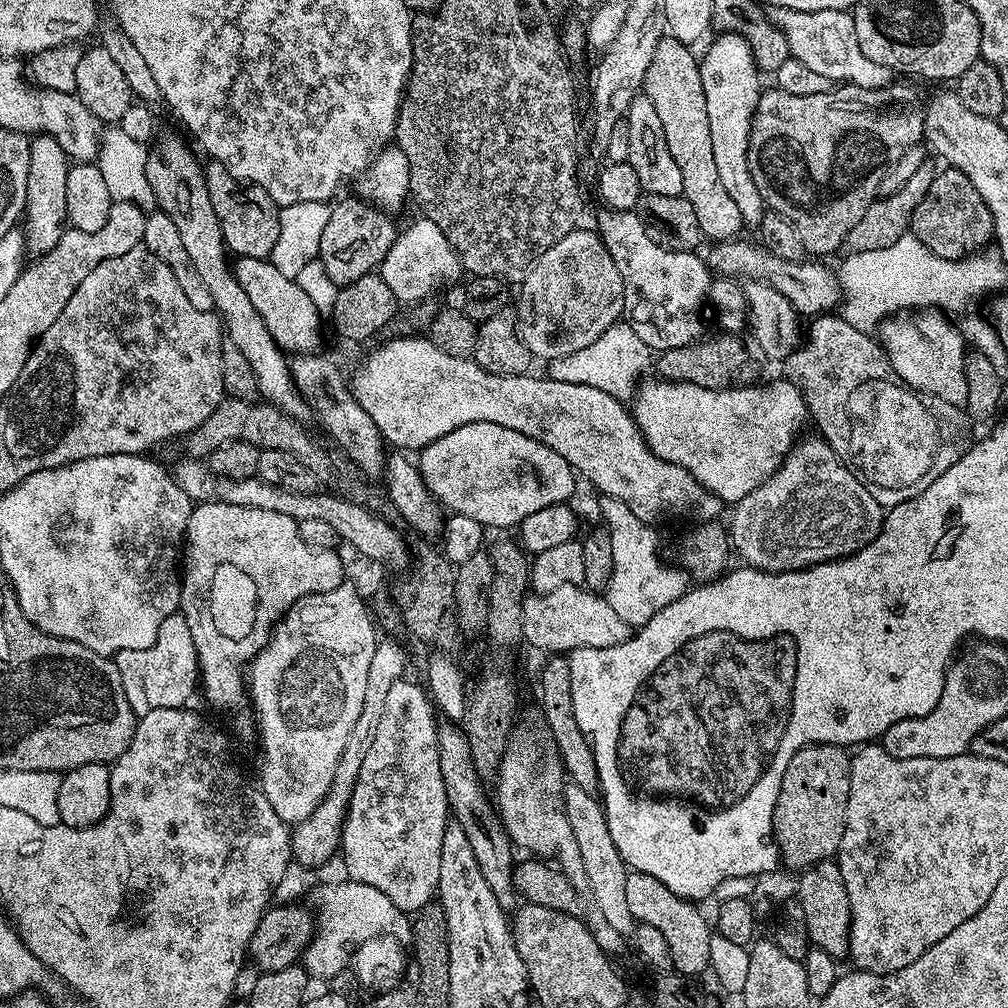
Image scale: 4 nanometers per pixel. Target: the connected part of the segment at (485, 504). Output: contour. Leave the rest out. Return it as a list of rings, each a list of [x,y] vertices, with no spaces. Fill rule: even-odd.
[[[470,422],[466,426],[458,426],[458,430],[450,430],[450,434],[442,434],[442,438],[419,449],[418,456],[421,478],[436,500],[449,513],[474,518],[475,522],[488,530],[515,529],[537,510],[553,508],[556,504],[568,504],[578,481],[577,473],[561,454],[556,454],[549,446],[534,438],[526,438],[526,434],[518,434],[518,430],[494,426],[494,422]]]

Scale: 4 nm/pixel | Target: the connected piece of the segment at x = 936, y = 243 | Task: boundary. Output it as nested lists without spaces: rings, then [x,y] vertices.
[[[951,166],[937,171],[930,190],[926,190],[926,198],[922,198],[922,202],[918,202],[918,210],[914,210],[910,232],[934,250],[938,258],[947,260],[962,260],[965,256],[979,253],[987,245],[984,243],[987,240],[989,243],[994,236],[992,215],[986,202],[982,202],[970,178]]]

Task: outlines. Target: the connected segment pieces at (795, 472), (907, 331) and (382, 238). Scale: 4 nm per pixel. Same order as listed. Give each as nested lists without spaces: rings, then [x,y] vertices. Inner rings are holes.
[[[819,434],[805,435],[793,447],[780,464],[780,469],[774,473],[766,482],[762,482],[762,486],[758,486],[758,490],[750,490],[750,494],[746,494],[746,498],[742,498],[731,509],[732,524],[730,523],[730,544],[736,552],[741,556],[743,563],[750,568],[761,568],[763,572],[793,572],[799,568],[809,568],[812,564],[821,564],[822,562],[830,562],[831,560],[841,560],[843,556],[854,554],[858,550],[862,550],[862,546],[866,546],[877,534],[880,533],[880,527],[884,525],[884,517],[886,509],[883,504],[878,503],[870,494],[868,485],[863,480],[858,479],[848,465],[843,463],[835,450],[828,445],[824,437]]]
[[[905,310],[888,317],[878,329],[878,340],[888,351],[888,360],[895,375],[907,387],[926,396],[937,396],[939,400],[945,400],[951,404],[964,406],[967,402],[966,370],[966,341],[955,323],[951,324],[940,310]]]
[[[349,194],[345,200],[339,200],[331,205],[330,222],[326,222],[326,230],[322,234],[319,258],[333,282],[343,286],[379,269],[390,246],[394,245],[398,226],[384,209],[355,195]]]

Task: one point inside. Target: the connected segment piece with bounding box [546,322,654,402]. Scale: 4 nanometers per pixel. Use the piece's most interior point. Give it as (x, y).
(614, 363)

